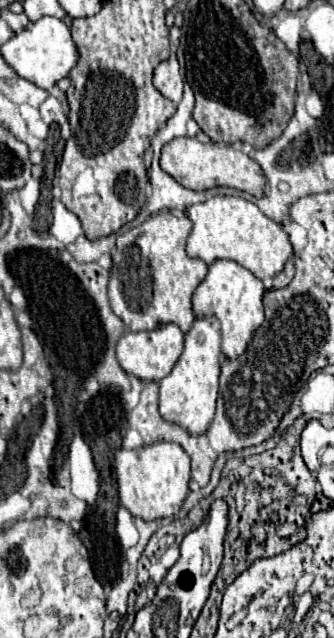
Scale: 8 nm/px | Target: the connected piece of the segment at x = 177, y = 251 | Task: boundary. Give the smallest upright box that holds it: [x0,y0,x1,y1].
[108,214,208,332]

